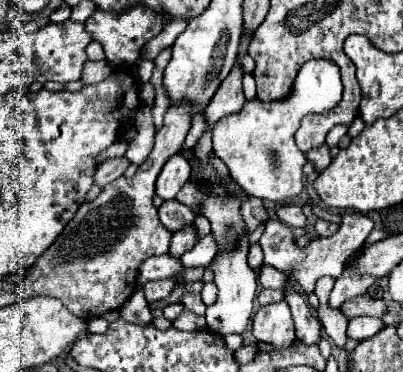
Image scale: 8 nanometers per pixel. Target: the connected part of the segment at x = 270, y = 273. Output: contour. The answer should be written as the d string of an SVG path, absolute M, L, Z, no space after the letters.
M263 267L261 269L261 275L259 275L259 281L263 287L271 287L271 289L285 289L287 285L287 279L281 271L277 271L275 267Z

